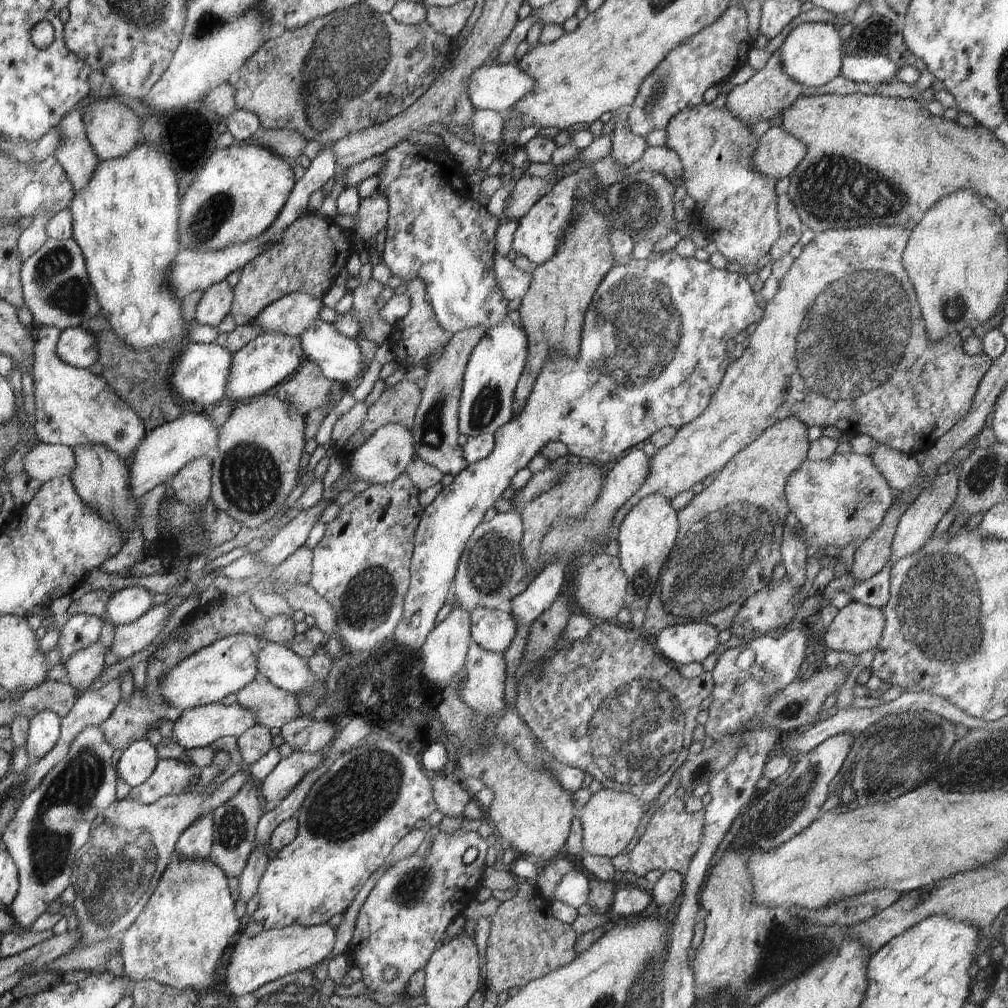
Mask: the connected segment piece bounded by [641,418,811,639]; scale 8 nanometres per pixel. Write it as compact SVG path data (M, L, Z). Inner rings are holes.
M786 418L769 426L725 464L707 488L694 495L690 503L677 512L678 536L656 582L659 588L652 593L645 608L641 629L644 635L653 639L666 627L700 620L714 625L719 632L728 632L742 605L760 588L770 584L774 566L782 562L780 540L784 518L791 512L784 486L788 476L807 459L811 443L808 430L797 418Z

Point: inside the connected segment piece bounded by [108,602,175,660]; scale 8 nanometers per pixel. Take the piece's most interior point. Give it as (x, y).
(134, 637)

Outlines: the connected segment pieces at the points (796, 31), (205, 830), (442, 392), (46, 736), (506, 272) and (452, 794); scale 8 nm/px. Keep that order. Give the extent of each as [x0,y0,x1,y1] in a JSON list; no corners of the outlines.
[[780,22,843,88],[175,814,214,860],[412,328,486,474],[26,710,61,759],[494,251,532,302],[432,775,473,816]]

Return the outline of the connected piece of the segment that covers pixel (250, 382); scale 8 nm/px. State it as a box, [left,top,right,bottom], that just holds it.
[224,332,302,403]

